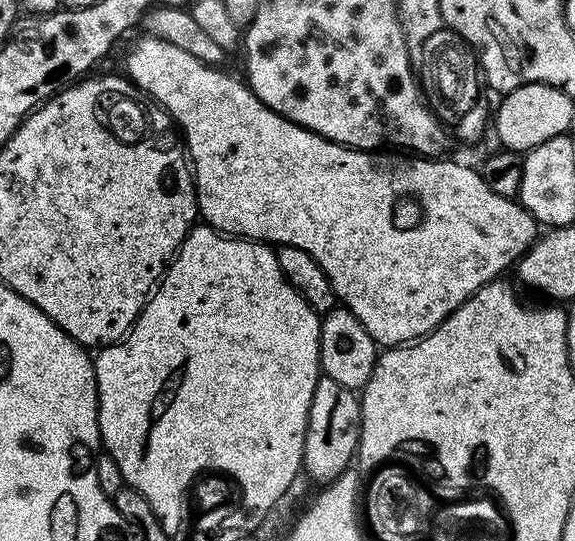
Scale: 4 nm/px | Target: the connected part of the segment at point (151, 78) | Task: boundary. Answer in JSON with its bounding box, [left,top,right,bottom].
[126,38,538,348]

